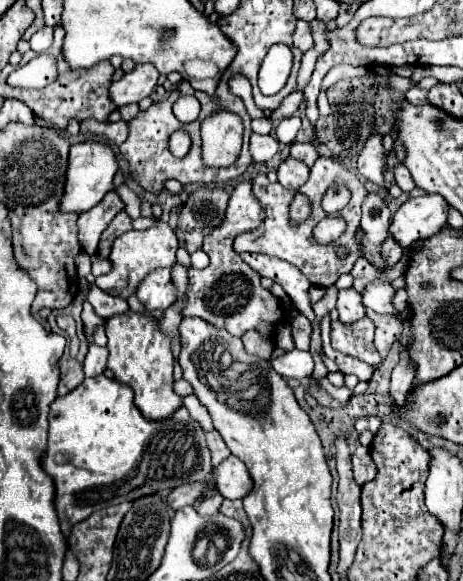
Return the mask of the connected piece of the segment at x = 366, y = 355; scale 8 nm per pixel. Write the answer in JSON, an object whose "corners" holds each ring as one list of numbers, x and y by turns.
{"corners":[[365,316,363,320,347,326,337,322,331,322,331,346,333,350,347,354,347,356,355,356,371,366,379,366,381,358,373,346,373,332,375,332,375,324,369,316]]}

